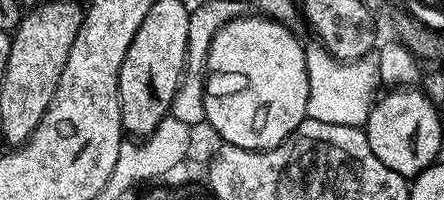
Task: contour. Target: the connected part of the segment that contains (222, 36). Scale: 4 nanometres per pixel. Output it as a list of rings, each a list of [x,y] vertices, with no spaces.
[[[241,16],[230,20],[213,36],[208,56],[208,71],[205,80],[205,116],[206,121],[218,130],[218,135],[224,144],[246,148],[247,150],[273,150],[275,146],[281,146],[308,118],[308,73],[306,72],[306,60],[304,59],[305,43],[299,42],[290,31],[287,30],[283,21],[276,21],[273,17]]]

